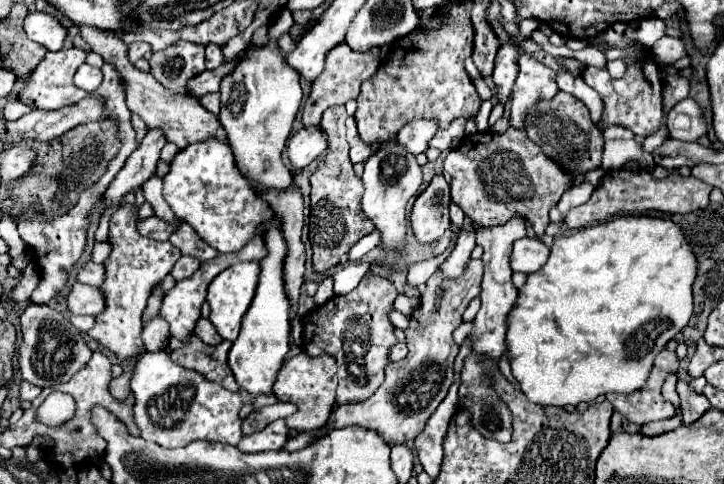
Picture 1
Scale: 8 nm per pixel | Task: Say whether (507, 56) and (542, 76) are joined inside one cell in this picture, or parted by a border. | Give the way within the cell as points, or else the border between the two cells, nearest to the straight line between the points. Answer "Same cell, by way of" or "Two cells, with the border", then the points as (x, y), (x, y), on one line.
Two cells, with the border (510, 99), (513, 86), (515, 85), (515, 80), (518, 76), (518, 57), (521, 56), (522, 53), (529, 53), (533, 55)

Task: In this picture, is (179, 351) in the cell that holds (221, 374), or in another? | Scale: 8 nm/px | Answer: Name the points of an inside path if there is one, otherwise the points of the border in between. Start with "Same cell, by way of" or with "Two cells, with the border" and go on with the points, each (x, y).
Same cell, by way of (217, 364), (211, 366)

